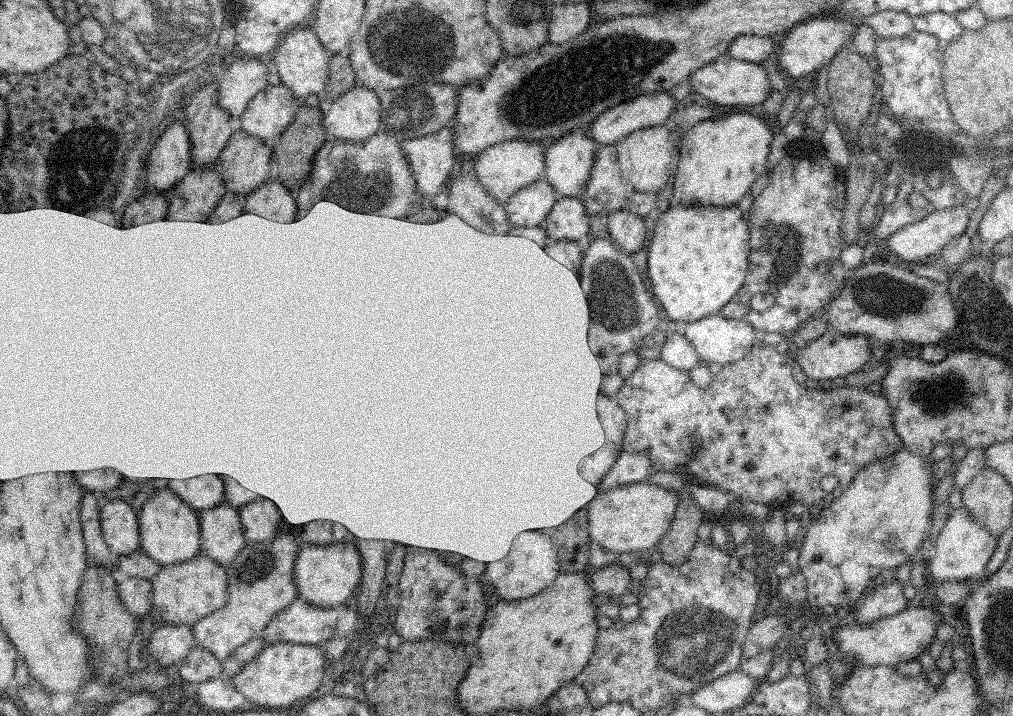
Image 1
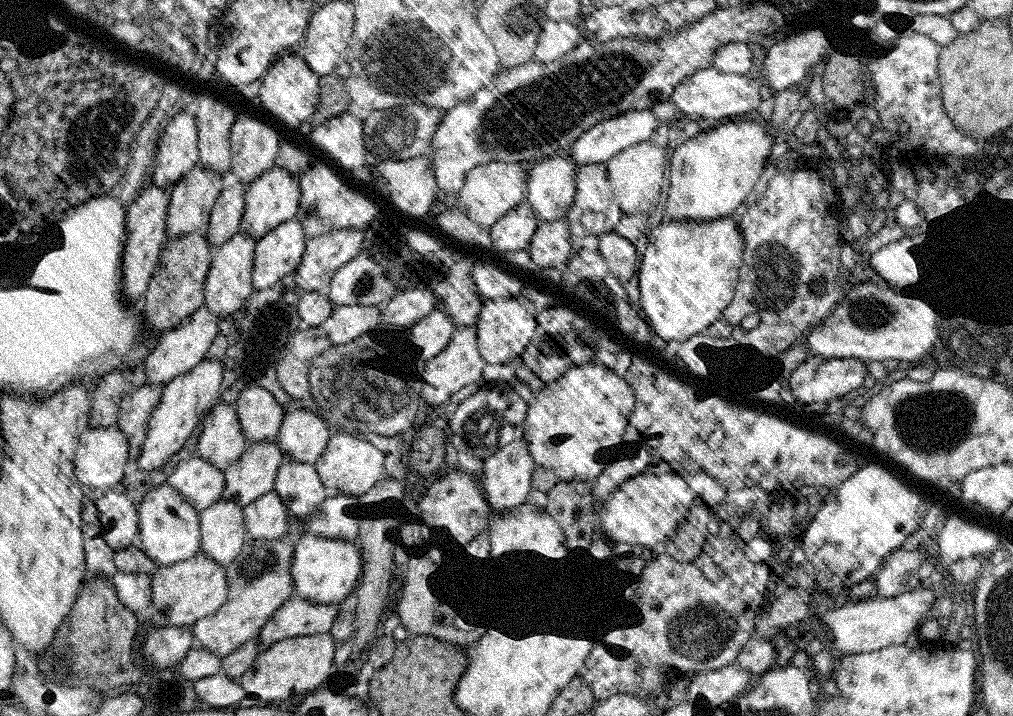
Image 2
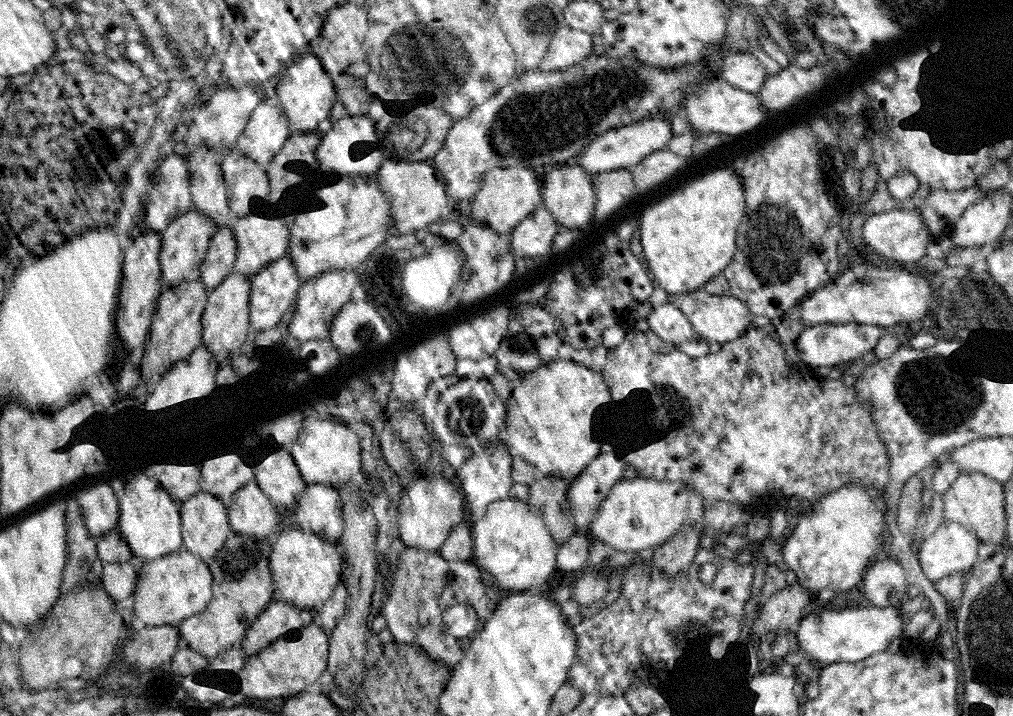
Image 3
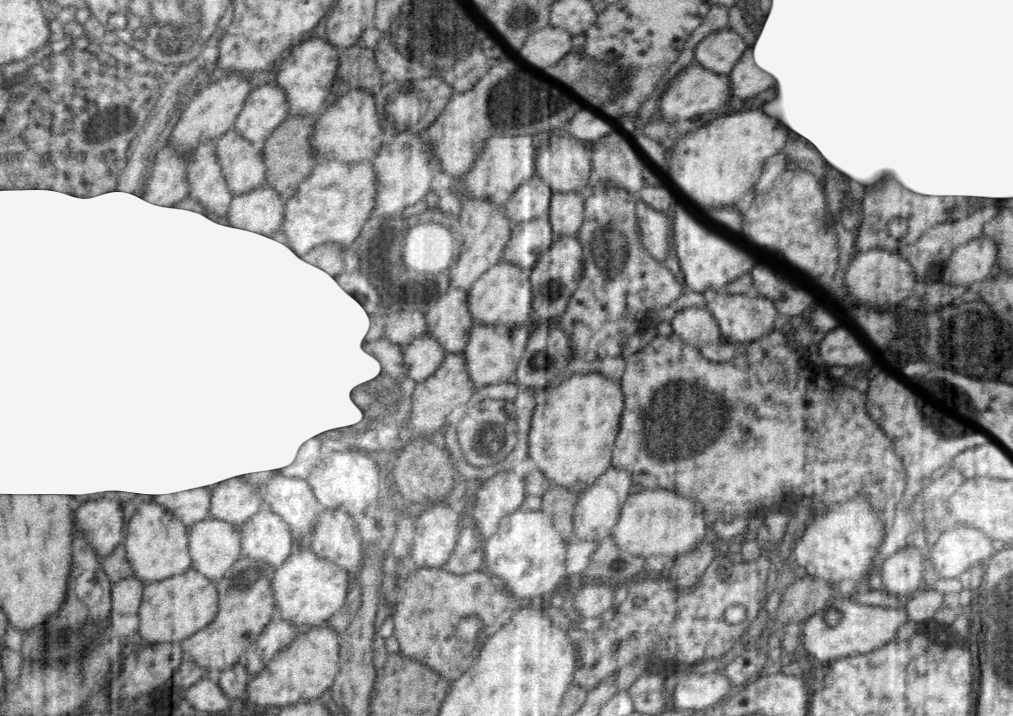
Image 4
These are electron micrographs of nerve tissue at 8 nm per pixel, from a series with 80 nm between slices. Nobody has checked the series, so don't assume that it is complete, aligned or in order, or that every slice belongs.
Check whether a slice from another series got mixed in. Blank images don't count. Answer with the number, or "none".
none

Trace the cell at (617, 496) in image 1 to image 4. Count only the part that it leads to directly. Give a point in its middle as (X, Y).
(655, 523)

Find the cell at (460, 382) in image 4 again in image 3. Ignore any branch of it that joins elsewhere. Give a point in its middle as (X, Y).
(432, 357)

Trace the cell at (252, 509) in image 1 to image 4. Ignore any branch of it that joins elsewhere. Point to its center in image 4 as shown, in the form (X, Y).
(266, 538)

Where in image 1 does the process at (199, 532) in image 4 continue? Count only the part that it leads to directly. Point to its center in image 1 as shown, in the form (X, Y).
(222, 536)

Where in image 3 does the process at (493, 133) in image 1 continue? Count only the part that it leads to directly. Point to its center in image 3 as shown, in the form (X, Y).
(547, 116)

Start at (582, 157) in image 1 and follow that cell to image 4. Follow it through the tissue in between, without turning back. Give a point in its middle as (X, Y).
(562, 163)

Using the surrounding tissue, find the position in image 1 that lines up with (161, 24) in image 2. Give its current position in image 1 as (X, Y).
(174, 1)

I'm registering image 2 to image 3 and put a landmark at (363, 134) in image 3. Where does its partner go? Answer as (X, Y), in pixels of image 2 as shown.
(344, 138)

